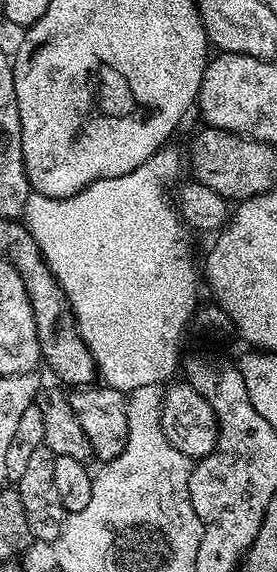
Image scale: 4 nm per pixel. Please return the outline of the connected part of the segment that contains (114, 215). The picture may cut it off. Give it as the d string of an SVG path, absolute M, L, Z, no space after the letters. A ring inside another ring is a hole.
M166 146L159 149L143 166L131 170L131 174L123 174L119 178L103 178L96 180L91 186L79 190L74 196L67 198L50 198L38 192L30 191L25 210L23 213L23 223L28 228L29 233L35 238L43 258L48 262L49 269L55 274L59 286L65 292L65 299L68 300L73 316L77 320L77 329L81 331L83 342L91 350L93 360L97 364L100 379L110 388L118 388L123 393L131 393L139 390L139 386L151 386L152 384L164 385L174 379L173 371L178 371L183 360L181 352L181 335L185 332L185 327L190 327L193 313L198 307L197 300L197 276L199 280L199 260L193 257L193 240L190 229L182 220L174 201L169 200L165 193L165 187L176 178L183 168L183 156L173 149L173 146Z

